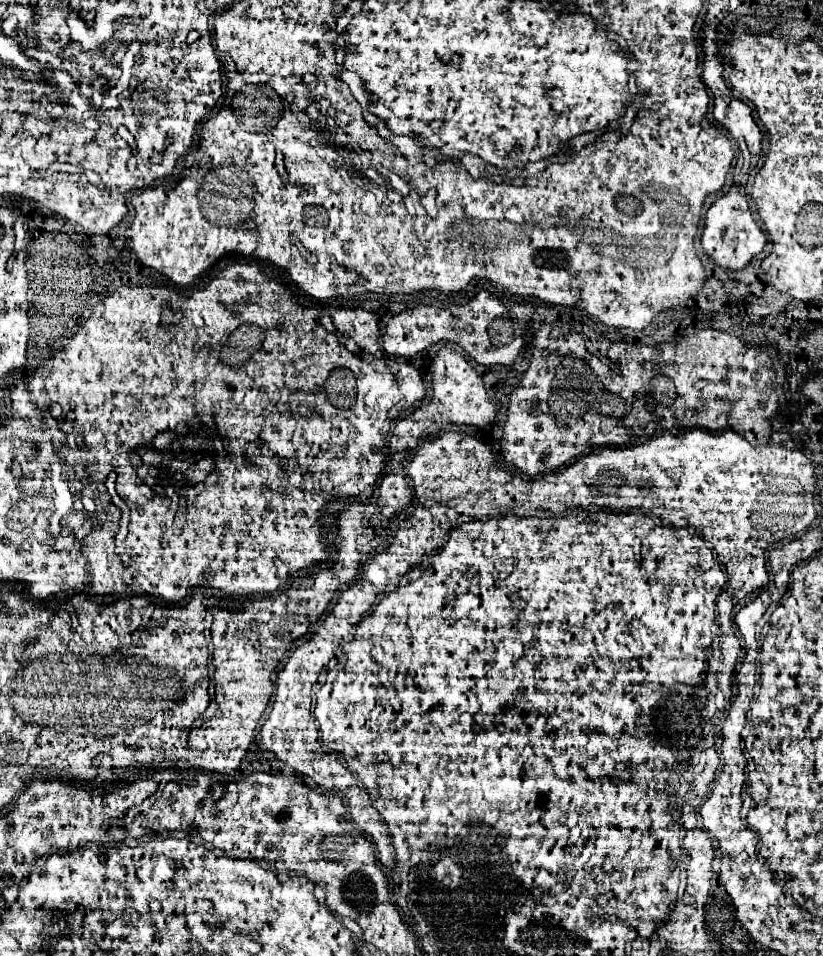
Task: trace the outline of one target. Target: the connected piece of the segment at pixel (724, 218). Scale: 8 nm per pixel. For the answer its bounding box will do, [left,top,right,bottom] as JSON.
[701,185,767,271]

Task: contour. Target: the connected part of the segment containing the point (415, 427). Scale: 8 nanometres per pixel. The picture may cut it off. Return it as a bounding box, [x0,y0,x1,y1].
[390,347,495,453]

